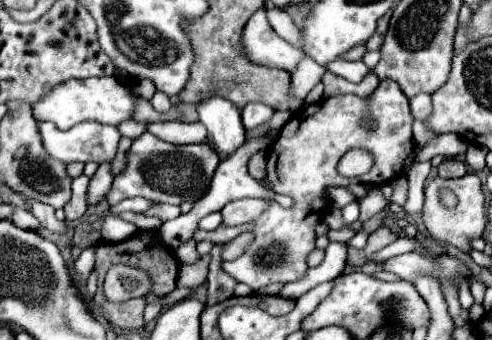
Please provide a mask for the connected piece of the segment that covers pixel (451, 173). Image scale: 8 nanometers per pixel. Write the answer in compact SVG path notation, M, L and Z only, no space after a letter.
M445 159L439 165L439 177L463 177L467 173L467 165L459 159Z

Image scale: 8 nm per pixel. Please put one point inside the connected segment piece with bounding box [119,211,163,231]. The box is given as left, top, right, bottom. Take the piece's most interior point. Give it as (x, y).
(145, 221)

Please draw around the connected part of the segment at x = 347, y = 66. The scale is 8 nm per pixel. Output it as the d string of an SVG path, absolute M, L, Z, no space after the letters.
M343 59L333 61L333 63L329 65L329 69L331 69L335 75L339 75L339 77L343 77L343 79L347 79L347 81L353 81L353 83L359 83L359 81L371 71L363 61L343 61Z

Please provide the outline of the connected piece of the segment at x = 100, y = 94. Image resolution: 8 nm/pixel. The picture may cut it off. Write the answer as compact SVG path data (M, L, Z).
M89 77L89 79L69 79L55 85L39 103L33 103L33 117L37 121L51 121L61 131L75 127L75 123L95 121L103 125L117 125L131 117L133 95L115 77Z

